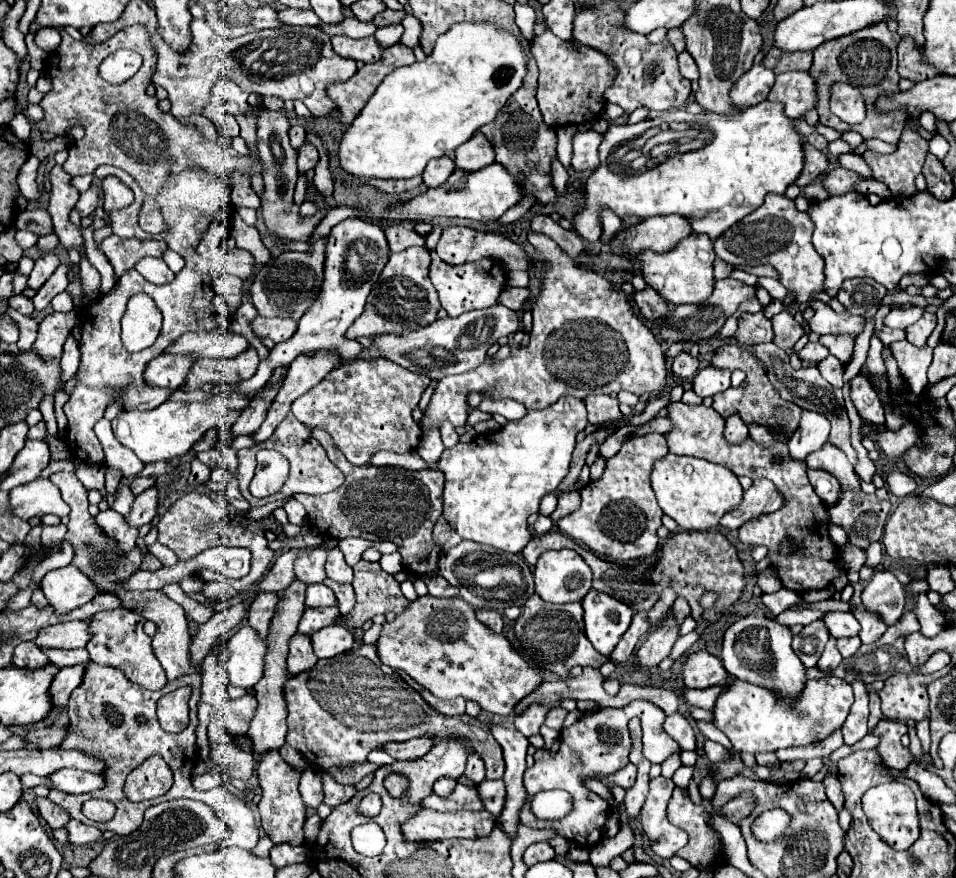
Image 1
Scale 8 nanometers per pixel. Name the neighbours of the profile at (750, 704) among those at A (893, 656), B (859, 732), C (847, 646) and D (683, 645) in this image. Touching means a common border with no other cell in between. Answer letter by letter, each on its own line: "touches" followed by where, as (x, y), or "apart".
A: touches (831, 676)
B: touches (850, 707)
C: apart
D: apart

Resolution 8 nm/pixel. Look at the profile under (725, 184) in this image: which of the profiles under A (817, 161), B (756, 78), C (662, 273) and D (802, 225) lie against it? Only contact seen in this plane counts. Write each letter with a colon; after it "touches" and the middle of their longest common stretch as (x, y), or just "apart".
A: touches (804, 161)
B: touches (753, 105)
C: touches (704, 233)
D: touches (748, 213)

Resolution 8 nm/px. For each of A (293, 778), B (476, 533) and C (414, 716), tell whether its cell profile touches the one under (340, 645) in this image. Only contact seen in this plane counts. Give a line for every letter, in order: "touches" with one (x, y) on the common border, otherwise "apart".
A: apart
B: apart
C: touches (337, 655)

